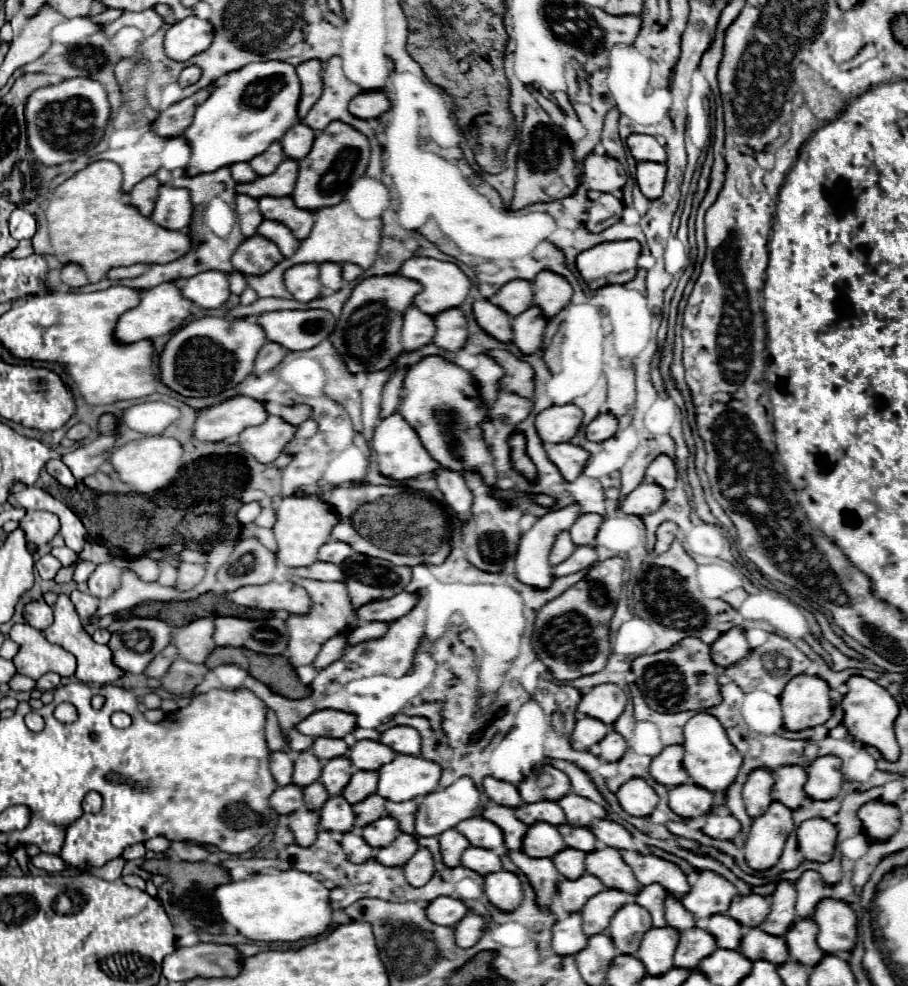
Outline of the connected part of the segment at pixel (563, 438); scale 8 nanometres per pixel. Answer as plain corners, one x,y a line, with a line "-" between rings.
564,404
564,406
550,406
542,410
536,416
536,428
542,442
570,442
580,424
582,424
584,412
576,404

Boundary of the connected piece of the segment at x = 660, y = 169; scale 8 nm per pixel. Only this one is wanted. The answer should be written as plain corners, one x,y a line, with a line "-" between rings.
638,162
636,168
636,180
642,190
642,194
650,200
656,200
662,196
664,182
666,182
666,164
660,162

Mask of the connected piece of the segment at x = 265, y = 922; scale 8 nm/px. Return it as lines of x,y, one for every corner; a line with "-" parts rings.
286,870
260,872
252,880
230,882
214,890
222,918
236,926
242,936
260,942
294,942
324,934
332,922
330,888
316,876

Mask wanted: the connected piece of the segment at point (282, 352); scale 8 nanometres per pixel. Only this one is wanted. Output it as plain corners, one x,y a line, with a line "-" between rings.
266,342
262,346
262,350
258,352
258,358
256,358
256,364
254,364
254,370
256,374
264,374
268,370
272,370
274,366
278,366
282,362
282,358
288,354
288,350
276,342

